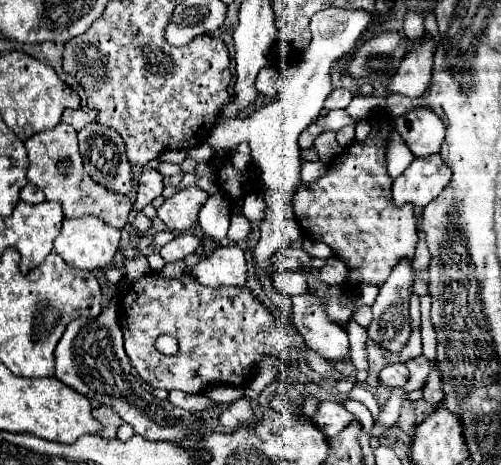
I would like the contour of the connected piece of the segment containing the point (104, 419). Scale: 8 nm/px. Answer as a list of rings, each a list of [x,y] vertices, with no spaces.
[[[102,405],[94,407],[92,417],[102,425],[102,431],[100,431],[102,437],[108,437],[108,439],[116,437],[116,431],[118,431],[122,419],[114,411],[110,411],[110,407],[102,407]]]

